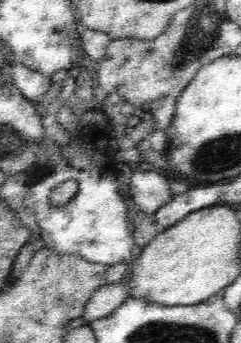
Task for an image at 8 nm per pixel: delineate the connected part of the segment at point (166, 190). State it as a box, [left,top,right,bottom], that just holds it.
[128,167,174,214]

